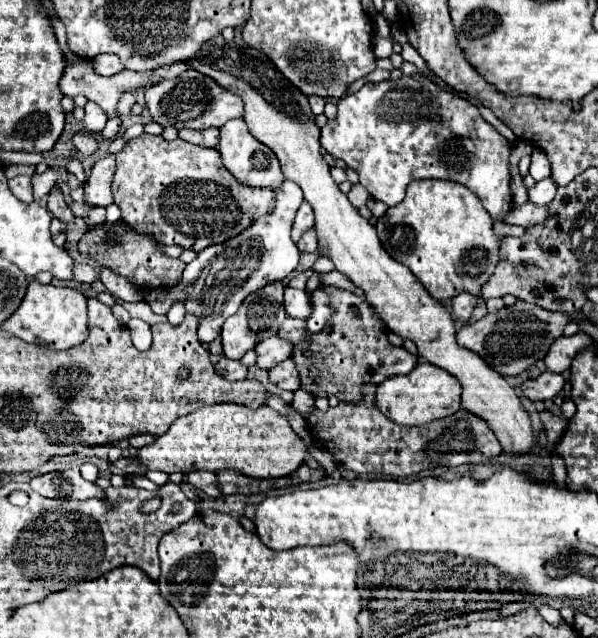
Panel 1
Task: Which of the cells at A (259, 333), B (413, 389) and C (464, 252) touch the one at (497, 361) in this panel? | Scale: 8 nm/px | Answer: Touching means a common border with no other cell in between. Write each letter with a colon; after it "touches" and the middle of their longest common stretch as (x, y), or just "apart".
A: apart
B: apart
C: apart

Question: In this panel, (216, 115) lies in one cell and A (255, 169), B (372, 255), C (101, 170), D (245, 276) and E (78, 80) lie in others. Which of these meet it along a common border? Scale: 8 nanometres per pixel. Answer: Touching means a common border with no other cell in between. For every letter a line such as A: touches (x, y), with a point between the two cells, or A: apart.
A: touches (230, 119)
B: touches (221, 86)
C: apart
D: apart
E: touches (149, 86)

